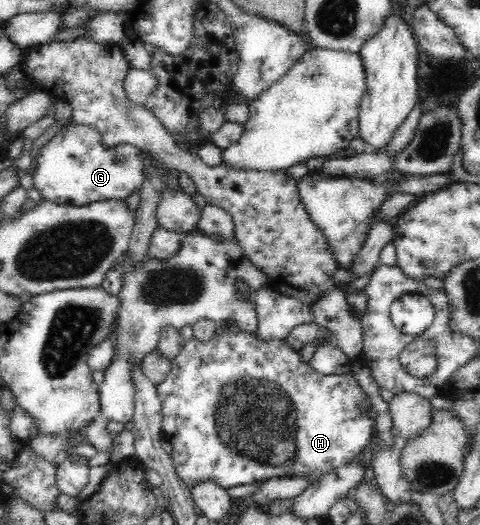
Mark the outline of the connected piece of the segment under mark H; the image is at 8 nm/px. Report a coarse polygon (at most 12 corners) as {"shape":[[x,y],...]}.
{"shape":[[218,328],[157,384],[189,490],[312,482],[369,444],[355,376]]}

